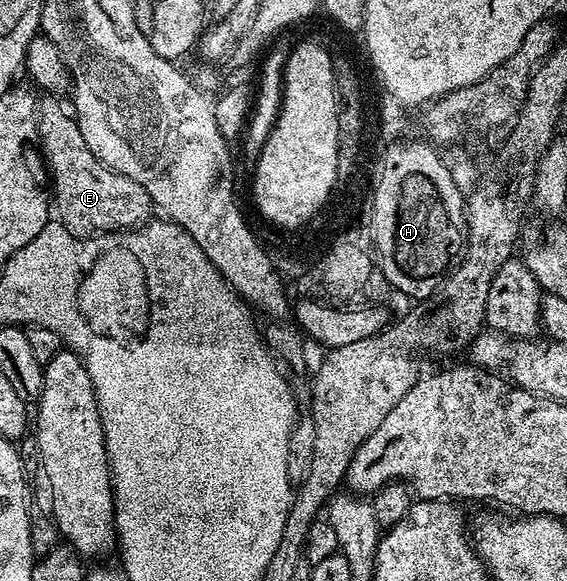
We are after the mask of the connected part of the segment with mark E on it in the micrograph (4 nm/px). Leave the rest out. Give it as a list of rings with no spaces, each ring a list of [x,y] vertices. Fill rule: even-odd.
[[[42,112],[37,135],[55,181],[53,203],[57,205],[58,220],[71,235],[84,238],[98,231],[116,230],[118,226],[131,229],[152,218],[151,211],[154,212],[155,206],[149,193],[137,181],[104,166],[85,145],[78,120],[68,112]]]

